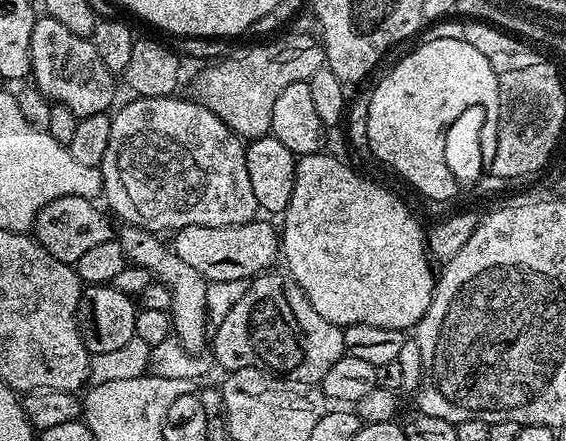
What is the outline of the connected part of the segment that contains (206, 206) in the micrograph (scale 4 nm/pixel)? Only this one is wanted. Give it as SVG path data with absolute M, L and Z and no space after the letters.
M131 97L127 106L113 111L112 136L104 151L102 194L123 223L155 232L173 232L191 226L239 226L255 221L259 213L256 196L252 196L252 180L248 180L246 146L243 139L221 122L208 108L189 97Z

